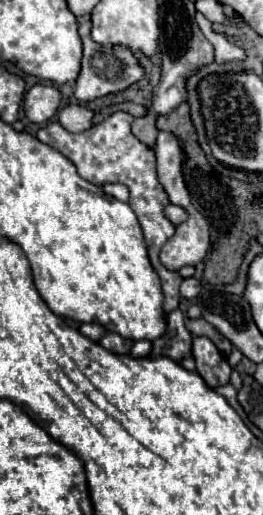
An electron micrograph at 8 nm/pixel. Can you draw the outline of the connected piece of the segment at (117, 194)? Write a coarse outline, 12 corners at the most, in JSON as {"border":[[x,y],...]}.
{"border":[[107,183],[103,191],[119,201],[129,199],[129,189],[119,183]]}

